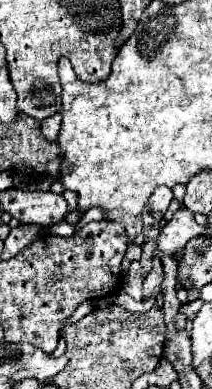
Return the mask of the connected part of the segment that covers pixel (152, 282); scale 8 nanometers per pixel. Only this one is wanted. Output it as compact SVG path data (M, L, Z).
M155 256L153 258L153 270L149 272L147 280L143 282L143 300L151 298L151 294L161 286L161 282L163 282L163 266L161 266L159 258Z

